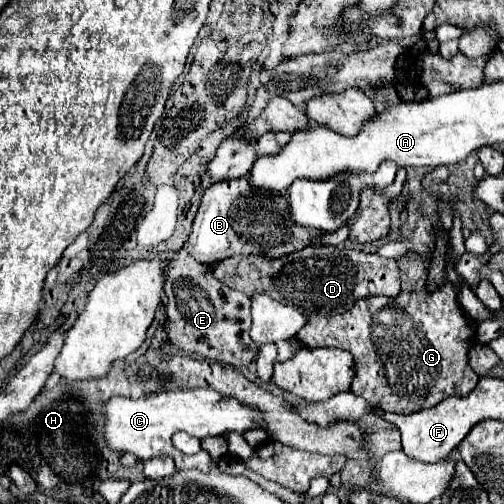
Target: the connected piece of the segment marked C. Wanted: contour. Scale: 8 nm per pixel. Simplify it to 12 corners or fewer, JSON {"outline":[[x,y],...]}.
{"outline":[[211,388],[111,398],[103,438],[139,460],[171,436],[257,428],[259,414]]}

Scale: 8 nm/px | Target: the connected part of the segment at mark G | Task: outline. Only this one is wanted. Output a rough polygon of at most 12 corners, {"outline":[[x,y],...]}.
{"outline":[[451,284],[311,316],[351,392],[411,414],[465,396],[475,328]]}

